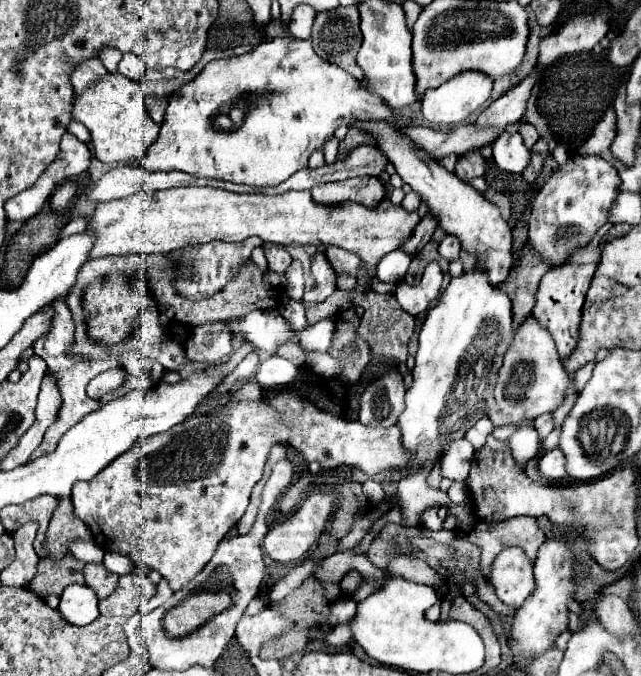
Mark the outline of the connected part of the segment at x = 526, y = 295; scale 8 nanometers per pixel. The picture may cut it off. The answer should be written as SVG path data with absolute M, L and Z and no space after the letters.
M531 249L519 253L519 259L513 263L511 273L507 281L495 285L501 289L513 303L513 325L515 329L525 321L527 315L531 315L531 309L535 305L535 289L543 277L543 273L549 271L549 265Z

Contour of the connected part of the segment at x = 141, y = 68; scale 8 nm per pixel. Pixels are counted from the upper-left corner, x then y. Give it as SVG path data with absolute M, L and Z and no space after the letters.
M123 53L123 59L119 61L119 69L117 71L121 75L133 79L133 81L139 81L139 77L143 77L143 73L145 73L145 65L135 53Z

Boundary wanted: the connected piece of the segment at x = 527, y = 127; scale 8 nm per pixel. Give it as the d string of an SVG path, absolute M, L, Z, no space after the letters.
M523 123L521 129L519 129L519 133L521 133L521 137L523 137L523 141L525 141L527 147L531 147L539 139L539 133L537 133L537 129L531 123Z

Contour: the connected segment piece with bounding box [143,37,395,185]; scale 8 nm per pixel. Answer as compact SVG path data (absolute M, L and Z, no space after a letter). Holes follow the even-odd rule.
M277 37L271 41L263 41L257 49L233 57L233 59L219 59L219 61L211 61L205 65L205 69L191 79L189 83L185 83L177 93L173 93L167 99L167 109L165 109L165 119L159 131L159 137L155 139L155 145L149 147L147 157L143 167L147 171L183 171L189 173L193 177L213 177L213 179L223 179L223 181L233 181L233 183L245 183L245 185L279 185L281 181L287 181L293 173L297 173L299 169L307 167L307 159L315 149L323 149L325 141L333 137L337 127L349 127L355 125L357 121L379 121L379 119L393 119L395 113L387 113L387 109L383 109L383 101L379 101L379 97L369 95L357 79L353 79L347 71L343 71L339 65L329 63L325 59L321 59L313 47L311 41L299 41L295 37ZM233 109L241 109L243 111L243 121L229 121L229 113Z

